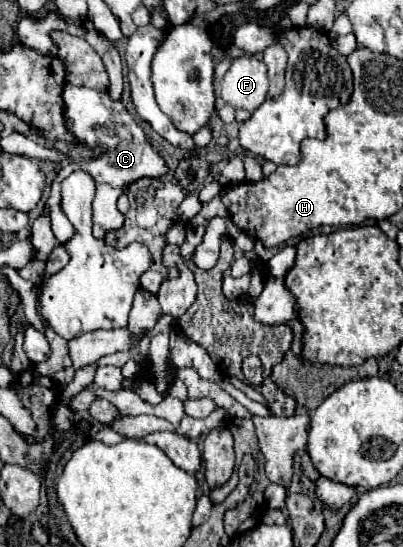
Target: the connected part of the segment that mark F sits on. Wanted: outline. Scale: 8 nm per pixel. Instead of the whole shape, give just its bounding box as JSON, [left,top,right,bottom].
[219,56,267,112]

